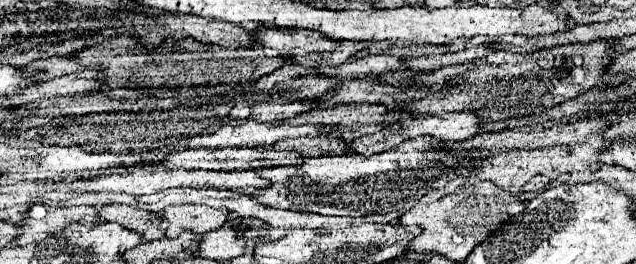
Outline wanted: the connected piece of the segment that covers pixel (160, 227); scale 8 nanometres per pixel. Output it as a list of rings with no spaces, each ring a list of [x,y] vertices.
[[[108,204],[100,212],[102,222],[116,222],[136,234],[142,234],[144,240],[160,240],[166,230],[166,222],[162,222],[156,214],[140,210],[140,208],[130,208],[122,204]]]

